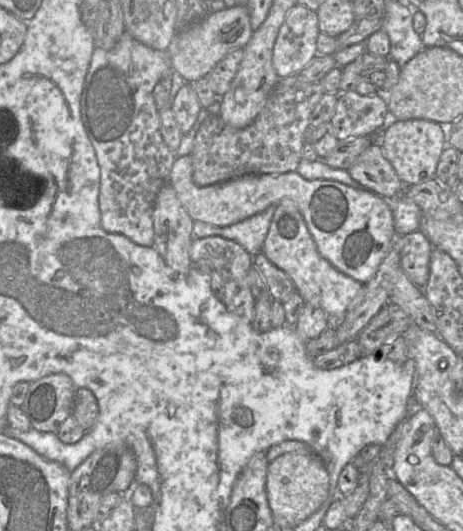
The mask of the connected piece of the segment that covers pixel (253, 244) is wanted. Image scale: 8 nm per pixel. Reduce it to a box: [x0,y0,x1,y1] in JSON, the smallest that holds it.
[193,205,277,255]

